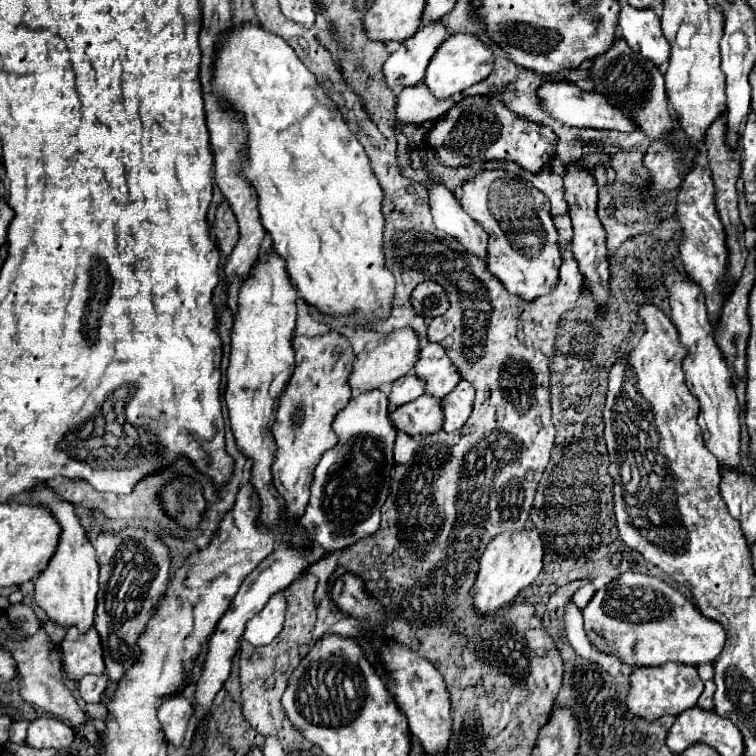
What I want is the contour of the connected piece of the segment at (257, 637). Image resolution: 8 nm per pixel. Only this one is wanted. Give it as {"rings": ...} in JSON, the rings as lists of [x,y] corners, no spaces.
{"rings":[[[283,593],[271,595],[267,605],[253,619],[247,621],[243,639],[249,641],[251,645],[269,645],[281,633],[285,613],[287,613],[287,599],[283,597]]]}

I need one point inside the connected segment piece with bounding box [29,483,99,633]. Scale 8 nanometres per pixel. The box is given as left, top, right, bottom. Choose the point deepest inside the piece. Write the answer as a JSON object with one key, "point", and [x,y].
{"point":[66,590]}

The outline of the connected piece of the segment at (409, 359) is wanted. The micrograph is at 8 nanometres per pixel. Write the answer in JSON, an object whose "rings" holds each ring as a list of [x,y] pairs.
{"rings":[[[397,329],[391,331],[387,335],[383,335],[379,341],[367,343],[365,349],[357,355],[351,377],[349,377],[349,387],[351,391],[371,391],[375,387],[381,387],[383,383],[391,383],[403,375],[407,375],[415,361],[417,361],[417,335],[413,333],[413,329]]]}

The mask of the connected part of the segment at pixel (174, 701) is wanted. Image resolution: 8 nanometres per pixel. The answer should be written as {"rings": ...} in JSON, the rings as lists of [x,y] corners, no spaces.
{"rings":[[[175,693],[167,697],[157,709],[157,715],[169,743],[181,745],[185,739],[189,717],[191,717],[191,703],[183,697],[183,693]]]}

